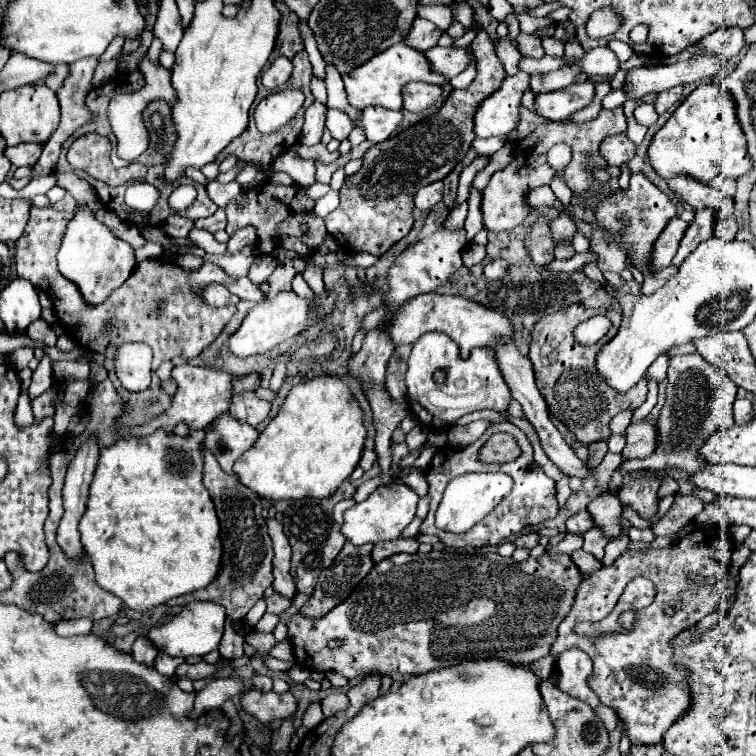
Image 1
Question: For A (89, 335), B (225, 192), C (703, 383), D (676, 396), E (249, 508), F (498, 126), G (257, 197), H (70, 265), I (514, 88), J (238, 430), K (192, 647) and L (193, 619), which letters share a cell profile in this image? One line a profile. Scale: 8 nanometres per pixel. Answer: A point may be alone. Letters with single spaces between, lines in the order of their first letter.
A
B
C D
E
F I
G
H
J
K L

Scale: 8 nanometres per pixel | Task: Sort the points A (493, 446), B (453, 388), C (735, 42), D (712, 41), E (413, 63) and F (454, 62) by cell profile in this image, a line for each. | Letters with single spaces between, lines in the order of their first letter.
A
B
C D
E
F

